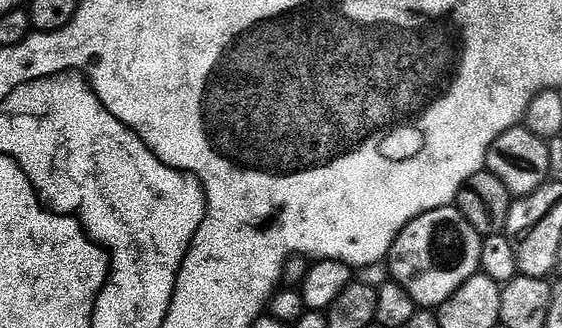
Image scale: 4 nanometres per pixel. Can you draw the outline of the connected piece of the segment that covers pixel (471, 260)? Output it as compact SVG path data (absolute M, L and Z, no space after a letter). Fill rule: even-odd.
M456 207L428 211L411 221L390 251L388 266L393 280L412 295L415 306L437 307L451 297L468 279L479 276L482 267L481 233L464 219Z

